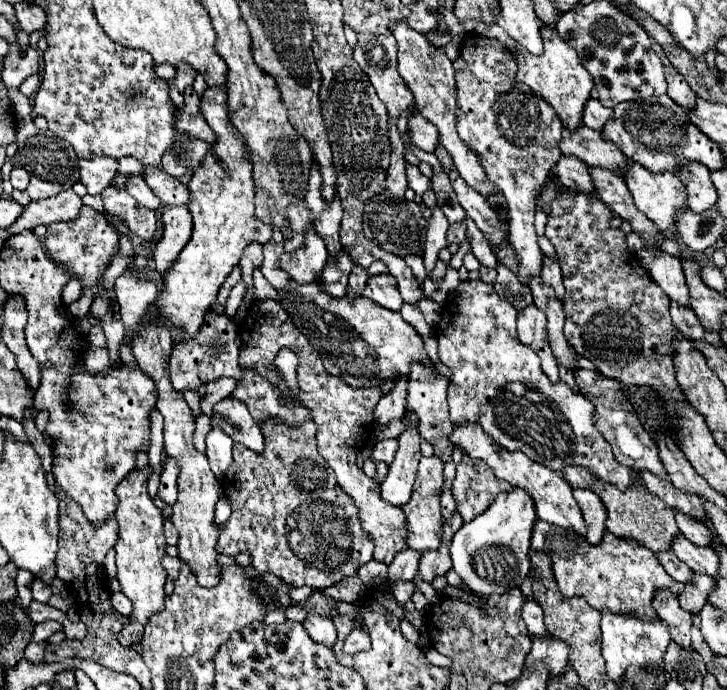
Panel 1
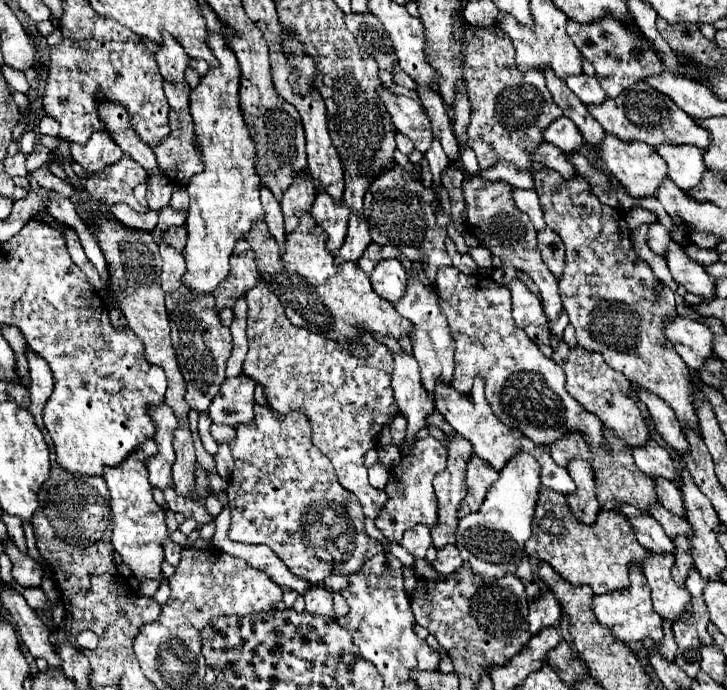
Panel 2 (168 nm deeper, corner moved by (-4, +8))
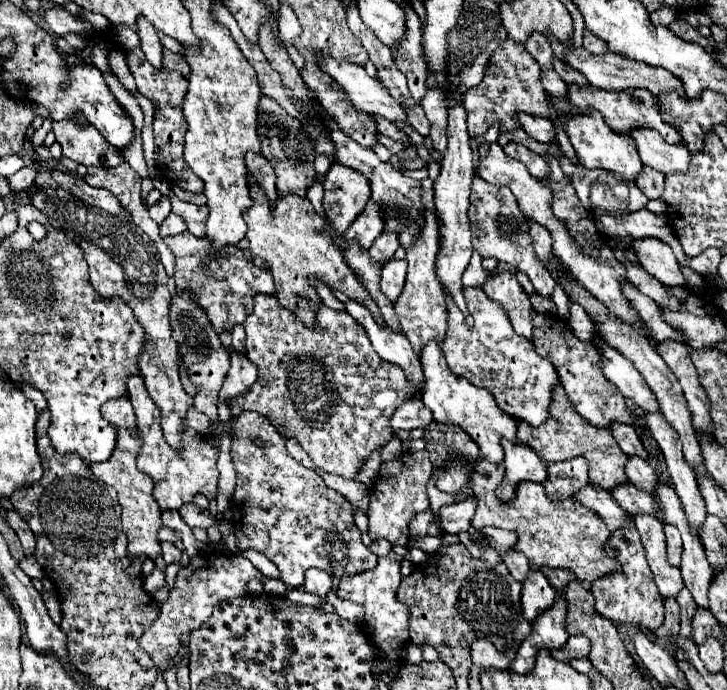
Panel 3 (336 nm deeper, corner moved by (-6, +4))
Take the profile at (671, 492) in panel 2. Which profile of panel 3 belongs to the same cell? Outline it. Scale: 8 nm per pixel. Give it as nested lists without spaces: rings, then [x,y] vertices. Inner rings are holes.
[[[629,456],[627,464],[625,464],[625,472],[627,472],[627,480],[631,484],[635,484],[637,488],[645,490],[645,492],[653,492],[655,484],[657,484],[657,474],[655,470],[639,456]]]

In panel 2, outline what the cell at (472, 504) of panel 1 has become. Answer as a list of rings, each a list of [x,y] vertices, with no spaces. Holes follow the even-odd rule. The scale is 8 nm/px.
[[[471,456],[465,468],[465,482],[467,482],[467,496],[459,508],[459,516],[467,516],[471,512],[477,512],[491,488],[491,484],[497,480],[499,472],[491,468],[489,462],[481,460],[479,456]]]

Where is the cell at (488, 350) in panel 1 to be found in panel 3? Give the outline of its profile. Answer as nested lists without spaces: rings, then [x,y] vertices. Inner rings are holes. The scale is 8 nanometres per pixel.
[[[465,288],[463,292],[469,316],[473,318],[473,328],[465,324],[465,316],[455,306],[455,302],[445,296],[449,310],[449,328],[443,340],[443,350],[449,370],[457,376],[467,378],[475,386],[487,388],[505,414],[527,420],[531,426],[543,424],[549,418],[547,406],[551,402],[553,386],[559,384],[555,368],[549,360],[537,356],[531,340],[523,340],[523,336],[515,334],[505,310],[489,300],[481,288]]]

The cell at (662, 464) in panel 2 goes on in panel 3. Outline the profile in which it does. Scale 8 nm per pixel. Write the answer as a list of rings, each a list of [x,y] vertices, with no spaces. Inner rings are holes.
[[[615,422],[615,424],[611,424],[611,426],[609,426],[609,432],[613,434],[615,442],[619,444],[619,448],[621,448],[625,454],[629,454],[629,456],[641,456],[643,460],[647,460],[647,462],[649,462],[649,456],[647,456],[647,452],[645,452],[645,448],[643,448],[643,444],[641,444],[641,440],[639,440],[637,432],[633,430],[633,426]]]

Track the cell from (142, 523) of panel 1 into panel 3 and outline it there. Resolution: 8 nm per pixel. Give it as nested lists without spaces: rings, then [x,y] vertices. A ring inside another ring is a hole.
[[[127,396],[119,398],[119,400],[111,400],[107,404],[103,404],[101,408],[103,412],[103,418],[109,420],[111,424],[115,424],[115,430],[117,430],[117,444],[115,444],[115,452],[111,454],[111,460],[105,460],[105,462],[99,462],[99,464],[91,464],[91,472],[101,478],[105,484],[113,486],[117,496],[119,496],[119,504],[123,508],[123,532],[127,534],[127,540],[129,540],[129,554],[131,556],[147,556],[147,558],[155,558],[161,554],[161,546],[159,546],[159,540],[157,540],[157,532],[159,528],[163,526],[161,524],[161,510],[153,498],[153,480],[139,472],[137,464],[135,464],[135,456],[141,448],[141,440],[139,436],[135,434],[135,414],[133,414],[133,408],[127,400]]]

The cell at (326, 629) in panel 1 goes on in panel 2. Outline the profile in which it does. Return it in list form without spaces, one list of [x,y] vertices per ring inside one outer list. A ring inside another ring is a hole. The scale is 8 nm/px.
[[[311,588],[303,594],[305,598],[305,608],[307,612],[313,612],[315,616],[325,616],[335,620],[335,612],[333,612],[333,598],[325,588]]]

